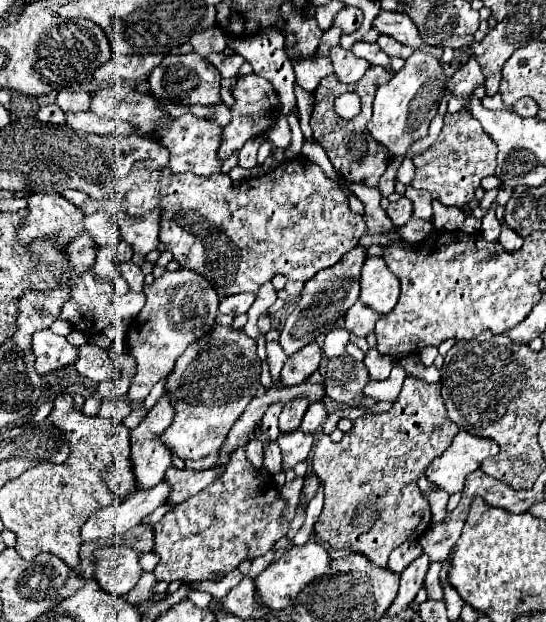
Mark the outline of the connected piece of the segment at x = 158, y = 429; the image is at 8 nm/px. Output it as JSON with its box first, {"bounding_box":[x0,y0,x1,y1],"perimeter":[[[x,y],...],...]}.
{"bounding_box":[131,394,175,490],"perimeter":[[[163,394],[161,400],[149,410],[147,418],[135,430],[131,430],[131,462],[133,462],[133,470],[135,470],[135,476],[137,476],[139,490],[161,482],[163,476],[165,476],[165,470],[171,466],[173,454],[161,442],[161,434],[165,432],[165,428],[171,426],[173,418],[175,418],[175,406],[171,402],[171,394],[167,394],[167,396]]]}

